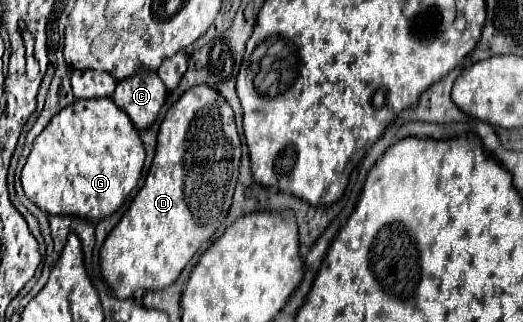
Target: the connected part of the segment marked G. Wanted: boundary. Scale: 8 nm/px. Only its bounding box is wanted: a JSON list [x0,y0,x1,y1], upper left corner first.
[22,98,142,222]

